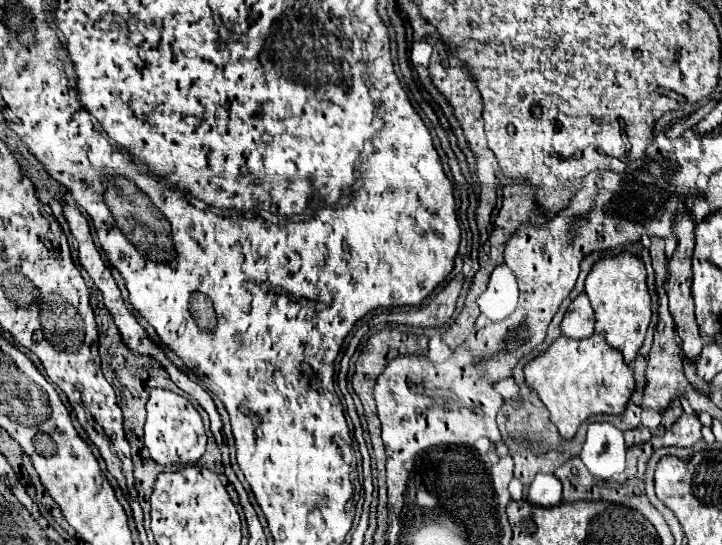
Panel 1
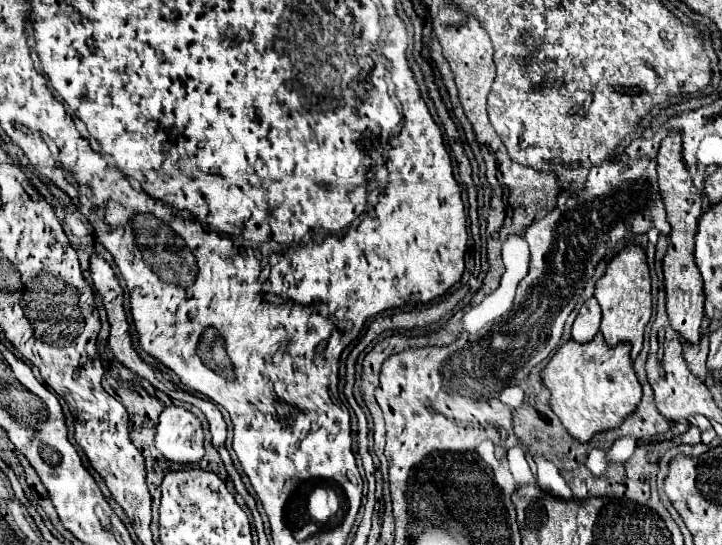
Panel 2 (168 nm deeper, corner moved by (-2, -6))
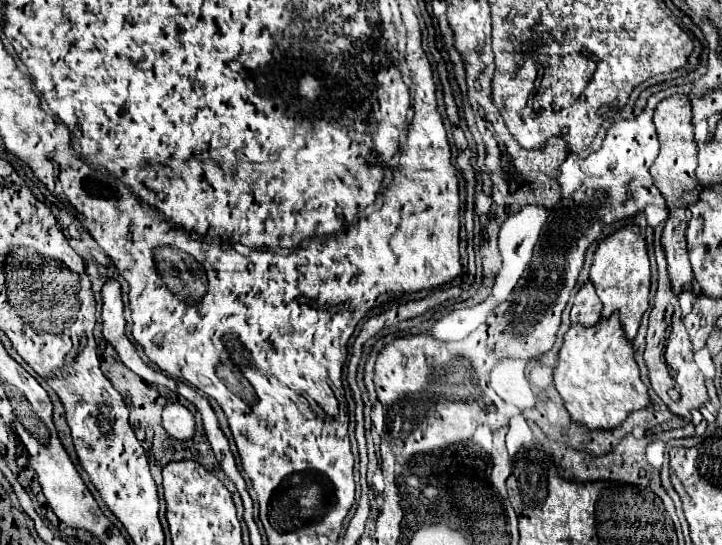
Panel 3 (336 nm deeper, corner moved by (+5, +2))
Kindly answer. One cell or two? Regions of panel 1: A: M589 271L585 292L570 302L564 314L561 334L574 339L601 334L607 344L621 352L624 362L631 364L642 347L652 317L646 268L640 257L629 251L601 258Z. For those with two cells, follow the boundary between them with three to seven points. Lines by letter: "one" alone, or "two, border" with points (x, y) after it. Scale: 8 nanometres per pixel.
A: two, border (585, 292), (593, 310), (595, 332)

